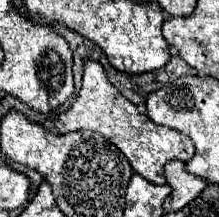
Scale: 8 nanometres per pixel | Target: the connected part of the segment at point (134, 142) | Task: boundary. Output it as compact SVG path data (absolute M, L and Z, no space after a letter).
M88 59L84 63L82 89L80 89L78 97L74 99L72 107L68 111L60 113L54 123L56 123L58 133L70 133L70 131L82 131L82 129L92 129L92 131L102 133L108 141L112 141L128 157L132 169L138 175L142 175L146 181L156 183L156 185L166 183L164 165L170 159L180 159L186 163L194 157L194 143L190 141L190 137L186 137L184 133L178 133L176 129L156 125L148 119L148 115L138 113L136 105L132 101L128 101L108 81L104 67L94 59Z

